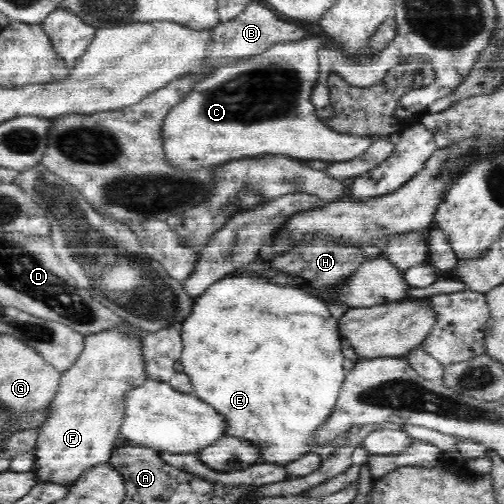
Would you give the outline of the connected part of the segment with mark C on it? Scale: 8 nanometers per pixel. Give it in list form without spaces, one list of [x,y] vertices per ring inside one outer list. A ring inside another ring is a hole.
[[[304,38],[304,42],[285,42],[255,57],[217,67],[214,73],[195,84],[194,90],[166,116],[163,122],[163,150],[167,162],[180,170],[200,170],[212,164],[227,163],[244,157],[264,153],[292,154],[292,158],[309,161],[322,160],[334,163],[358,158],[364,154],[376,136],[340,134],[326,127],[316,116],[317,108],[310,100],[319,78],[320,42],[318,38]],[[270,120],[286,120],[286,124],[270,124]]]

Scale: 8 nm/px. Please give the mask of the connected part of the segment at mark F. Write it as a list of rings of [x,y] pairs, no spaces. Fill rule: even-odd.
[[[116,329],[103,330],[102,333],[87,334],[84,337],[84,348],[76,362],[63,372],[59,390],[48,404],[48,414],[45,415],[44,424],[40,426],[40,434],[37,435],[34,465],[38,472],[38,482],[75,484],[88,469],[108,464],[116,450],[115,444],[121,438],[120,428],[125,412],[124,394],[149,380],[144,371],[141,341],[138,336],[125,336]]]

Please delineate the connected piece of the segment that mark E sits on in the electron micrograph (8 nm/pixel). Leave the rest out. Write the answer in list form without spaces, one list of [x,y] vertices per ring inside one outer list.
[[[253,274],[227,275],[197,296],[192,314],[180,325],[183,344],[180,362],[184,366],[184,373],[191,381],[193,394],[216,409],[220,416],[224,416],[224,422],[228,425],[226,434],[252,444],[253,448],[257,450],[257,456],[260,456],[260,462],[286,466],[288,462],[309,454],[312,449],[315,449],[315,430],[323,425],[323,422],[333,413],[347,376],[346,370],[344,370],[346,358],[342,355],[341,336],[337,326],[339,319],[330,314],[328,304],[319,300],[318,297],[304,292],[305,290],[298,290],[292,286],[272,286],[272,284],[272,282],[266,282],[265,278],[254,277]]]

